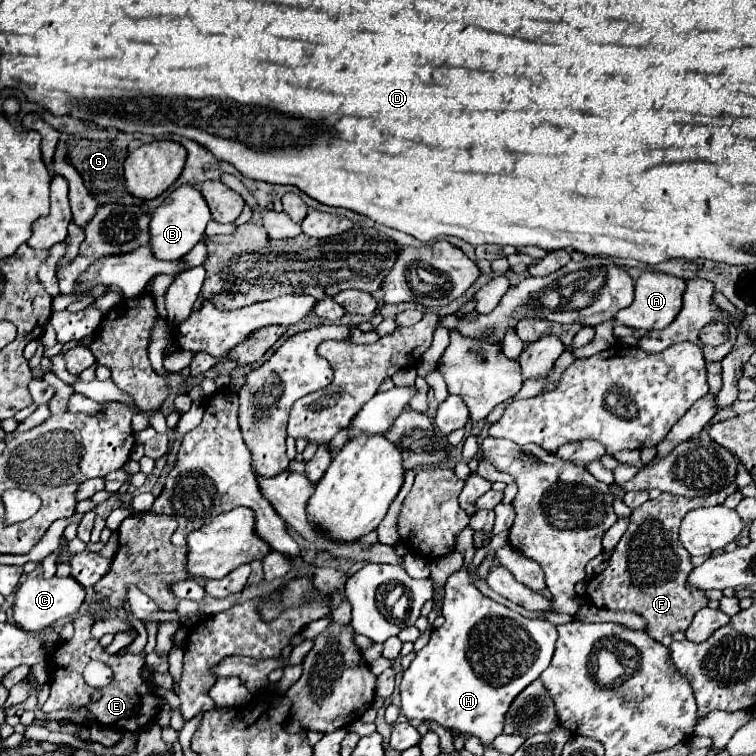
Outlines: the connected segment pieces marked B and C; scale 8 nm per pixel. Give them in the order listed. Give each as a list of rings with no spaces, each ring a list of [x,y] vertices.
[[[182,185],[172,191],[154,211],[150,221],[150,249],[154,257],[160,261],[182,259],[204,237],[204,229],[210,219],[210,211],[206,209],[206,201],[202,201],[202,193],[198,189],[192,185]]]
[[[26,577],[22,581],[22,585],[16,591],[16,599],[14,599],[14,621],[18,627],[22,627],[24,631],[42,631],[46,627],[50,627],[54,621],[64,619],[74,615],[80,605],[84,603],[84,587],[78,585],[72,577],[52,577],[52,579],[44,579],[44,577]]]

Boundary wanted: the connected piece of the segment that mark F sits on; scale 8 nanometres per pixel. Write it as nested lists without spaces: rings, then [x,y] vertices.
[[[732,483],[732,487],[726,487],[720,493],[698,499],[662,493],[658,499],[646,501],[634,509],[628,529],[614,549],[608,569],[588,581],[586,595],[590,603],[598,609],[626,609],[640,613],[648,621],[646,633],[656,641],[664,635],[672,635],[674,631],[686,631],[694,615],[708,605],[708,599],[698,589],[686,589],[686,577],[690,575],[692,563],[690,553],[686,553],[678,541],[678,525],[686,513],[698,507],[722,505],[724,499],[736,489],[738,487]]]

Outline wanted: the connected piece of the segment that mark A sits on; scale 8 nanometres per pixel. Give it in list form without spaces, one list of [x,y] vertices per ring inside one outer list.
[[[642,273],[638,277],[638,281],[634,283],[634,301],[630,307],[622,309],[622,313],[618,313],[616,321],[626,325],[626,327],[634,327],[634,329],[644,329],[644,331],[652,331],[652,329],[666,329],[674,319],[676,313],[682,307],[682,295],[686,291],[686,281],[674,275],[666,275],[666,273]]]

